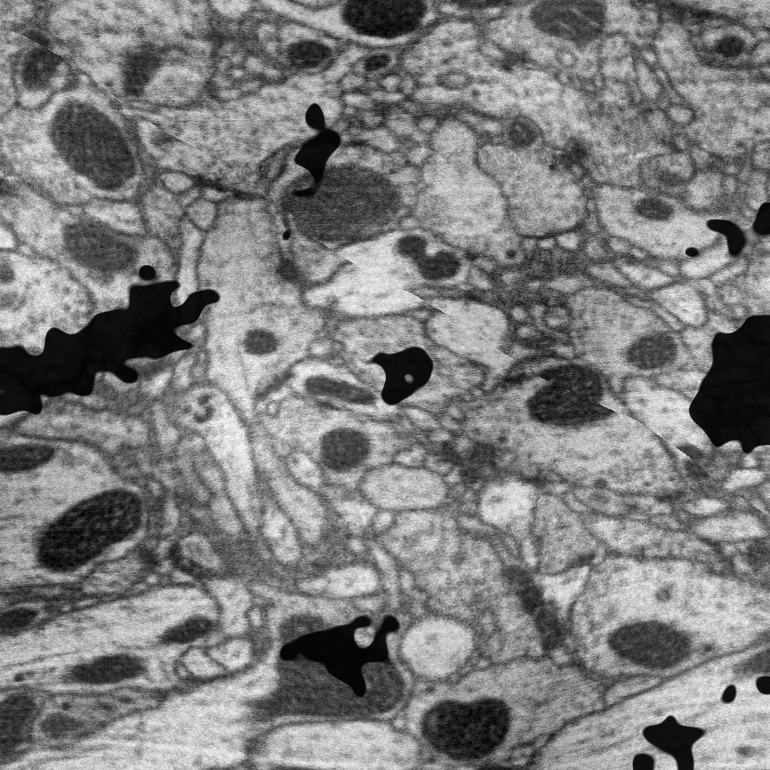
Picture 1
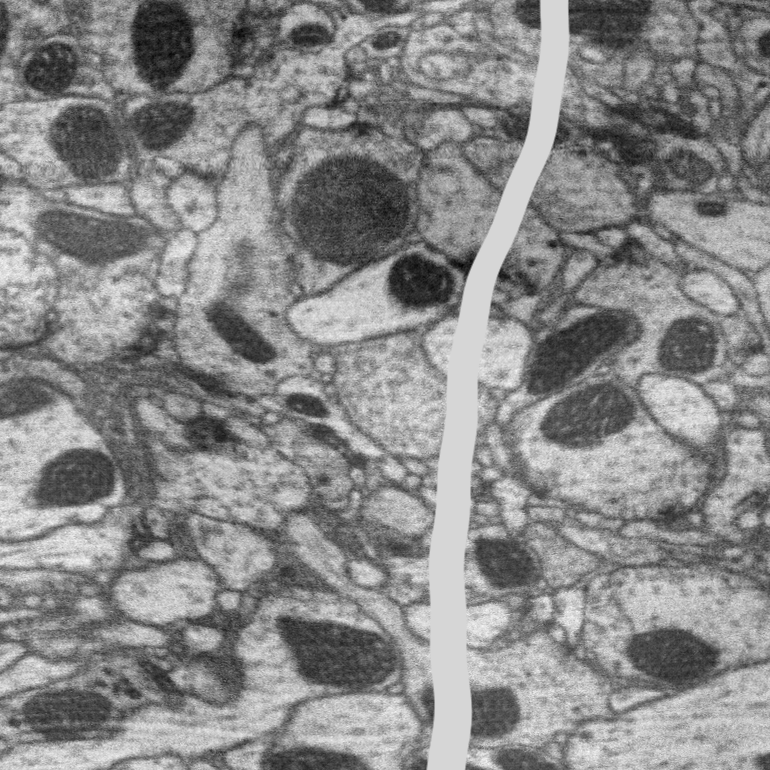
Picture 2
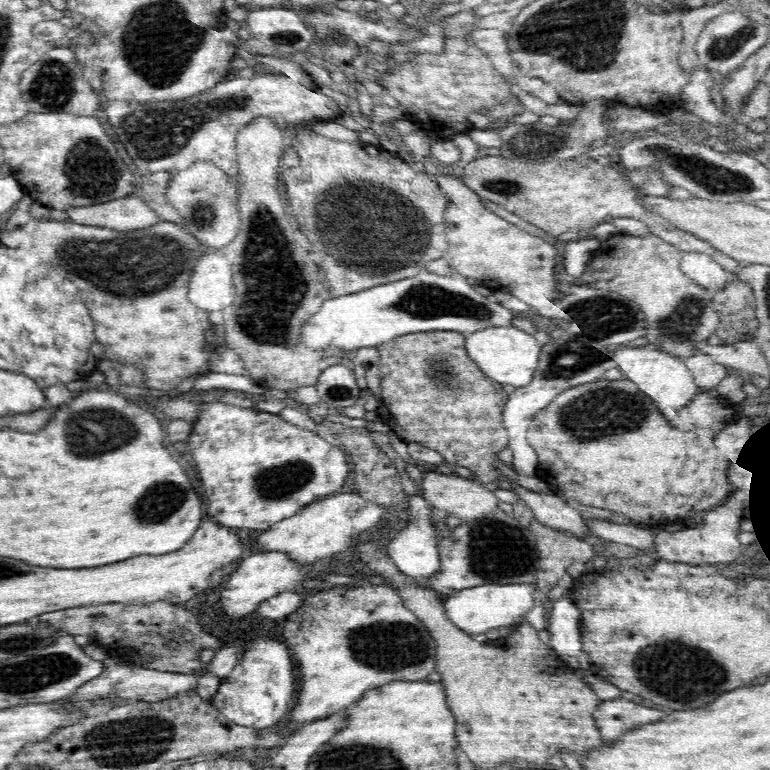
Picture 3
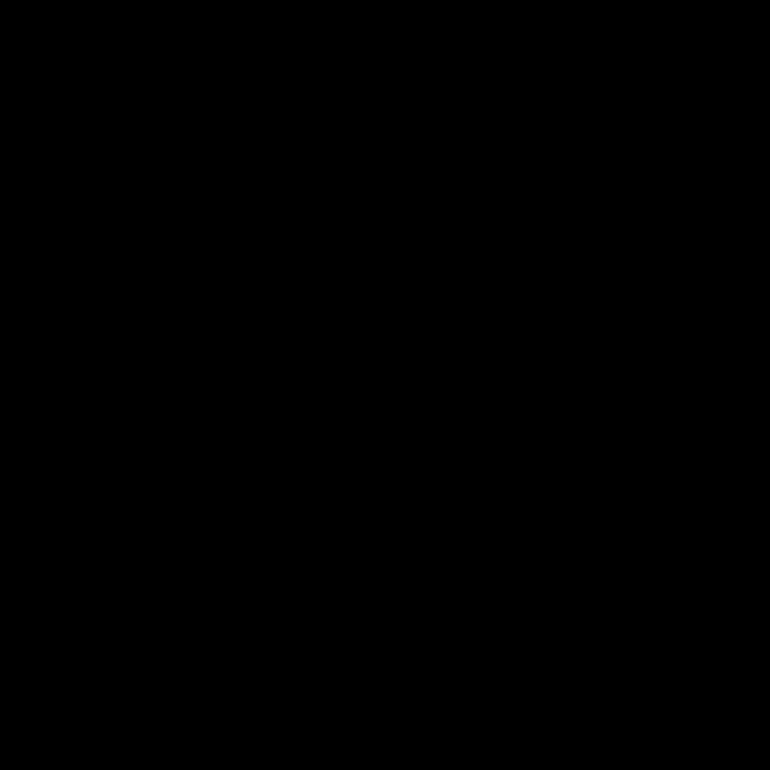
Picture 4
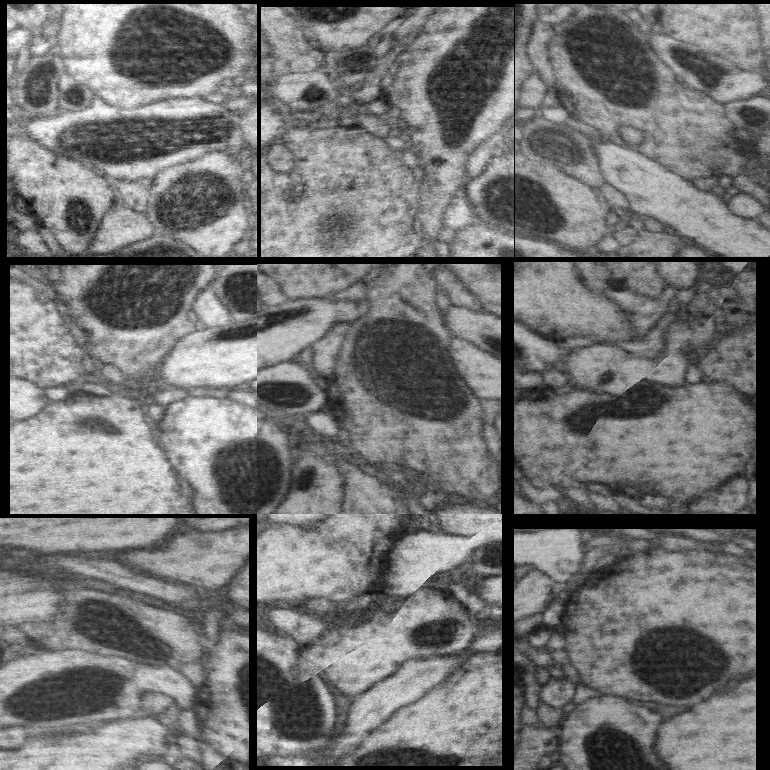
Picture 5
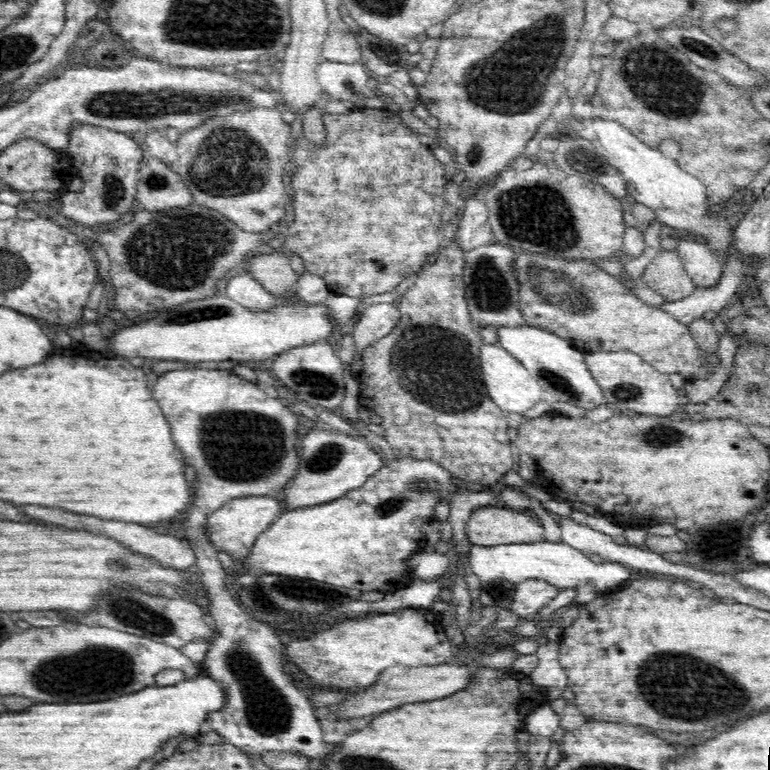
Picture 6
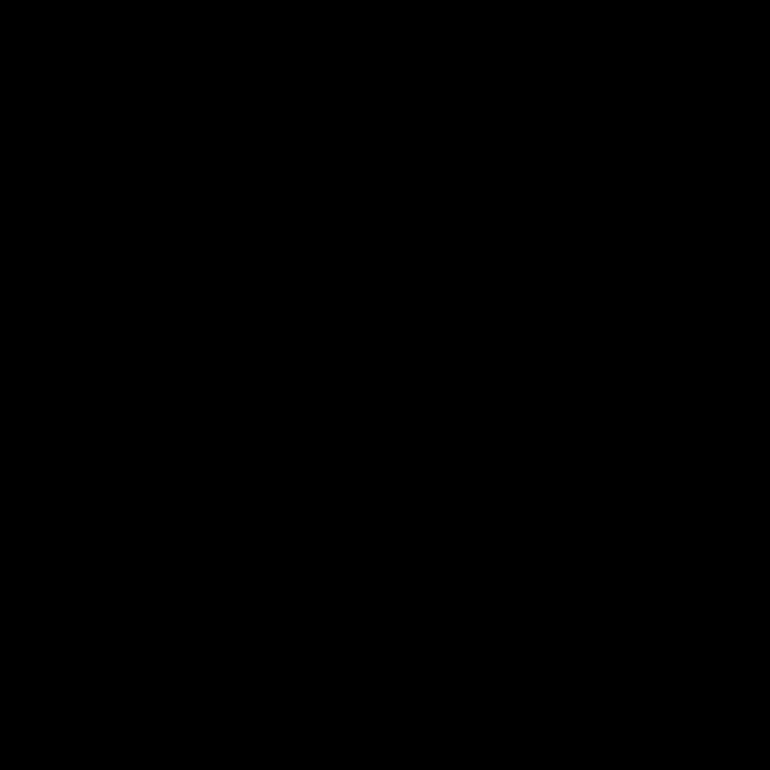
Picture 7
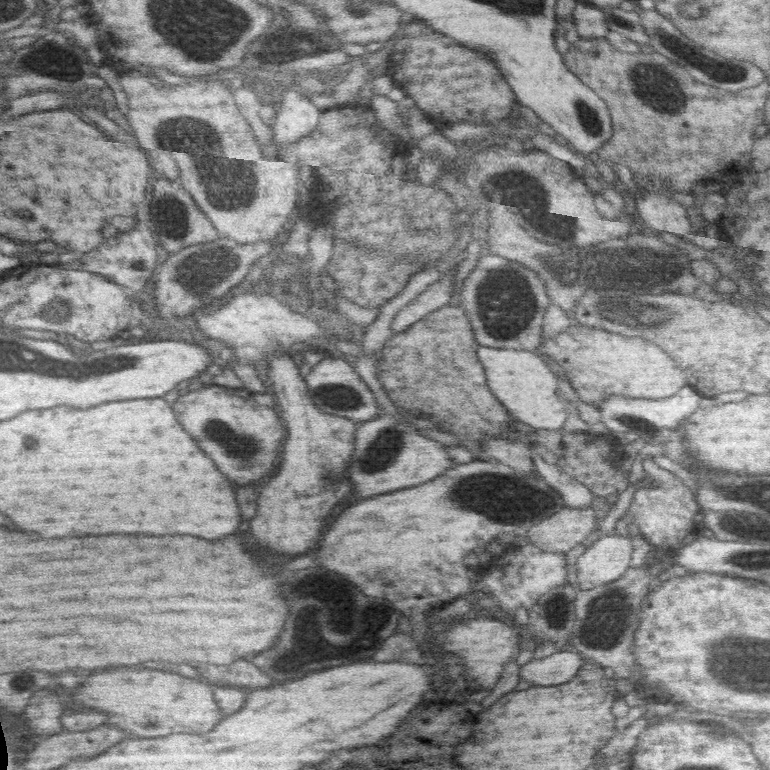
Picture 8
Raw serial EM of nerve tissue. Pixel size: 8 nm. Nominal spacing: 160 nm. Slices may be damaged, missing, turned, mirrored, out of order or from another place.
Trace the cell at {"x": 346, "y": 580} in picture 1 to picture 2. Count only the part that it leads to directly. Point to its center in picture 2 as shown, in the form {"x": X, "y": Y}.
{"x": 368, "y": 573}

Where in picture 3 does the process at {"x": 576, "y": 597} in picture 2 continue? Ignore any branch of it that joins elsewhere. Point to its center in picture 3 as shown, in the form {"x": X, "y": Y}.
{"x": 565, "y": 634}

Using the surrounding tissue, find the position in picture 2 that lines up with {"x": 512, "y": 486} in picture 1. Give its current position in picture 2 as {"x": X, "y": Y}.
{"x": 508, "y": 513}

